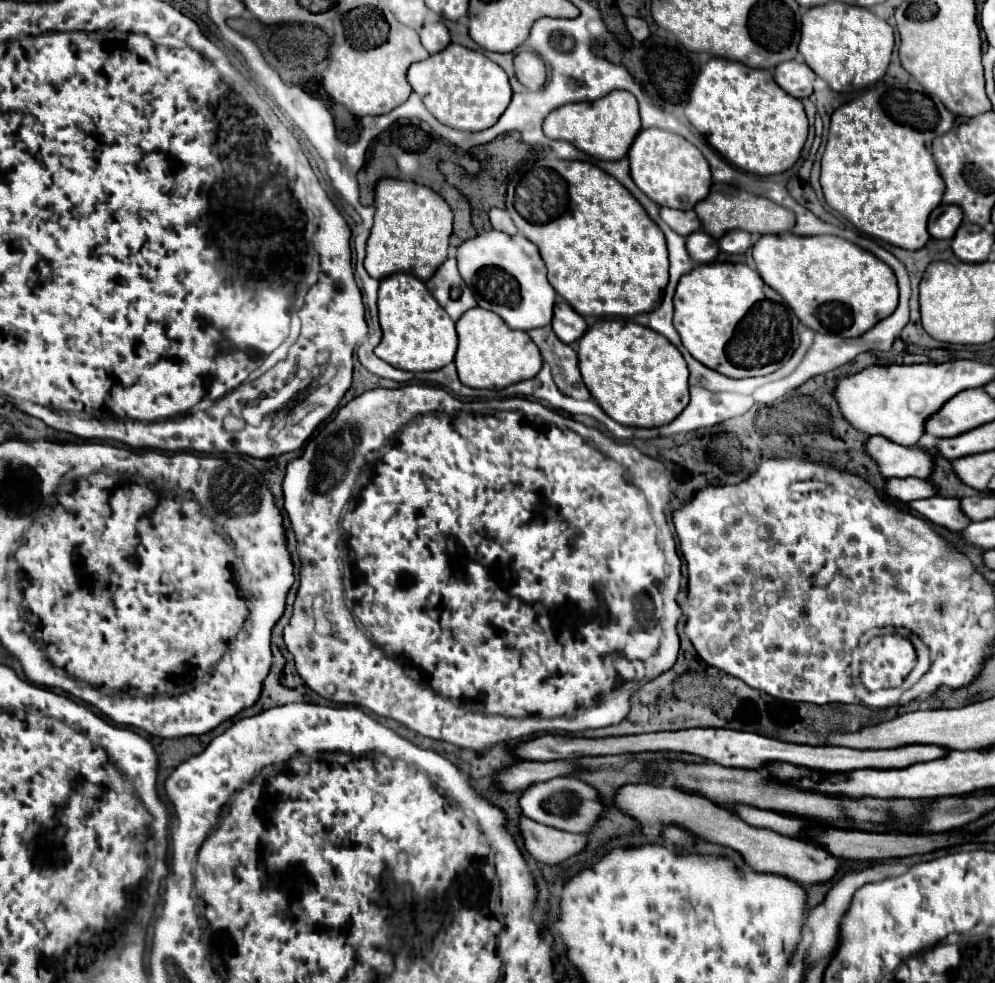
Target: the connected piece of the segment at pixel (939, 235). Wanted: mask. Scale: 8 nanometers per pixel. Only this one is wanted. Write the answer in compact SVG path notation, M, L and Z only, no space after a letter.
M939 205L929 215L929 235L935 239L951 239L963 219L957 205Z

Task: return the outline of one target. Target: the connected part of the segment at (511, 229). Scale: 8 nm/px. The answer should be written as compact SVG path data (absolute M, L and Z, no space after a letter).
M491 209L489 219L491 219L493 229L497 229L497 231L503 231L507 235L517 233L517 227L513 225L513 221L511 221L511 217L509 217L509 213L505 209Z

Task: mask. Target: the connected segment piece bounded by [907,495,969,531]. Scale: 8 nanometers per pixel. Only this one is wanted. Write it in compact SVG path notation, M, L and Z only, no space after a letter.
M929 497L929 499L917 499L907 505L911 511L915 511L919 517L941 525L949 531L961 531L965 525L969 525L969 519L961 515L959 499L953 497Z

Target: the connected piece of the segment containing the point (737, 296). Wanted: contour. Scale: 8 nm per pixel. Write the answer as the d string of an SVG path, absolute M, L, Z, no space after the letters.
M709 263L697 265L679 279L675 291L673 327L681 335L683 347L705 367L717 369L725 359L725 343L733 337L737 323L745 317L757 299L765 295L765 281L745 263Z

